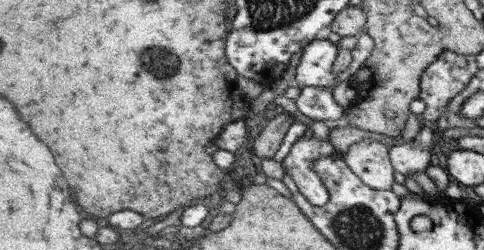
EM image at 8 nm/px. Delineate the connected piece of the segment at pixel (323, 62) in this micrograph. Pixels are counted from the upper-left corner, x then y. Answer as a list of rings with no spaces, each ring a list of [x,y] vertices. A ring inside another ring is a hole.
[[[324,36],[305,47],[296,68],[295,82],[300,89],[306,86],[336,88],[337,73],[334,64],[340,49]]]

